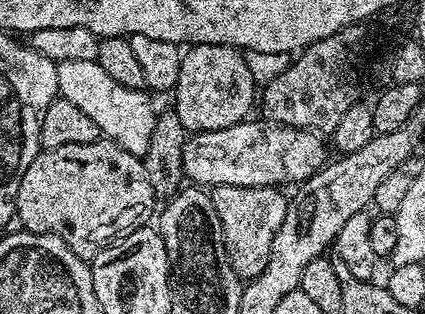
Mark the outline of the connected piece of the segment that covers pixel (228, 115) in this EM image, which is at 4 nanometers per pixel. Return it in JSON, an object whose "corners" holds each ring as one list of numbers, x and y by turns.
{"corners":[[214,43,190,46,182,54,179,81,175,88,175,110,186,132,227,129,250,118,249,110,255,107,255,84,247,70,247,61,238,48]]}

